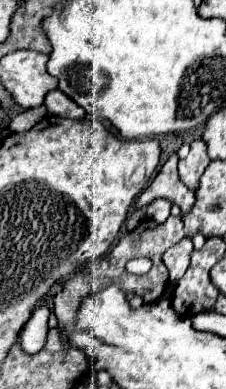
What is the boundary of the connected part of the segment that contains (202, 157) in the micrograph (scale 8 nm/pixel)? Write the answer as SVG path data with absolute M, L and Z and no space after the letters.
M194 141L190 145L190 153L186 159L182 159L178 163L178 171L180 171L180 179L192 189L196 191L196 183L200 181L200 175L204 173L204 169L208 167L210 159L208 159L208 153L206 153L206 147L204 147L204 141Z

